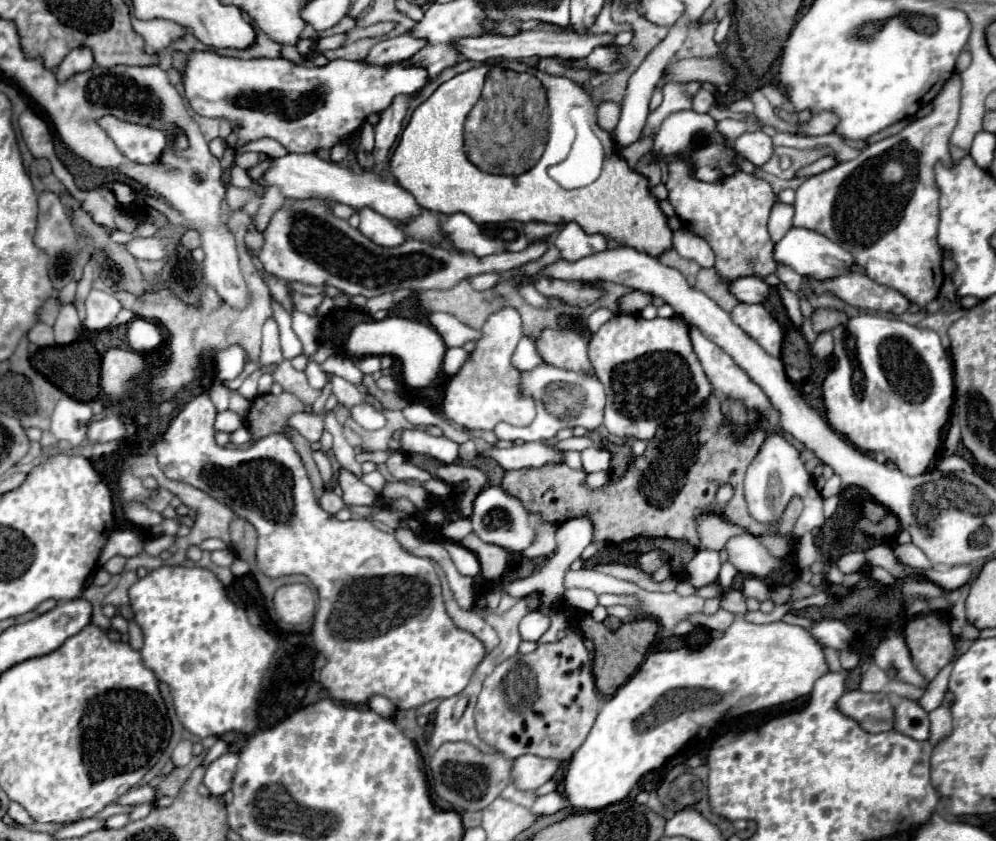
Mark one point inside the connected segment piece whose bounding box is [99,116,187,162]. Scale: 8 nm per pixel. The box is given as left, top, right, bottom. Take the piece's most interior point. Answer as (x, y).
(142, 144)

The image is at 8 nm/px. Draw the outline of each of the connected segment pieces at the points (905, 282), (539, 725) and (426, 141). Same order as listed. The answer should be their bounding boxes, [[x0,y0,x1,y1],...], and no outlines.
[[795,72,961,310],[475,626,601,762],[389,64,673,258]]

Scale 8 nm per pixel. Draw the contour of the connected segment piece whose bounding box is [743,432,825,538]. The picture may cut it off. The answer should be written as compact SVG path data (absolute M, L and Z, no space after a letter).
M769 432L765 436L761 450L751 460L751 464L745 472L745 484L743 486L745 486L745 500L749 504L749 512L757 522L763 522L763 524L777 522L779 516L783 514L787 502L793 496L801 496L803 498L803 512L801 512L799 522L793 528L793 536L799 538L801 534L811 532L813 528L821 528L825 524L823 498L821 498L819 490L815 488L813 476L805 470L801 458L799 458L799 450L793 444L789 444L777 432Z

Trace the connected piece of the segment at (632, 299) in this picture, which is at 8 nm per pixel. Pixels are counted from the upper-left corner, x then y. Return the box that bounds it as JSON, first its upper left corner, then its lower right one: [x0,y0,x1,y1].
[617,290,653,314]

